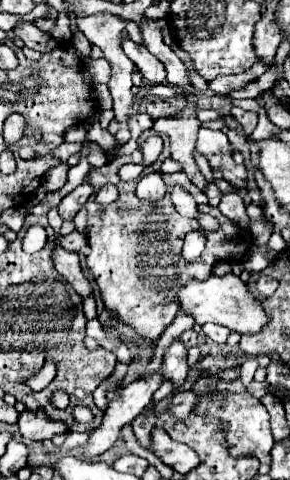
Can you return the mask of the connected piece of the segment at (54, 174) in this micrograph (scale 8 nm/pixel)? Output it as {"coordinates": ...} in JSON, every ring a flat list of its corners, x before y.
{"coordinates":[[61,163,61,165,55,167,55,169,49,169,49,171,45,173,45,177,43,177,43,187,45,187,45,191,47,191,47,193,59,191,59,189,65,185,65,181,67,181,67,171,69,171,67,163]]}

